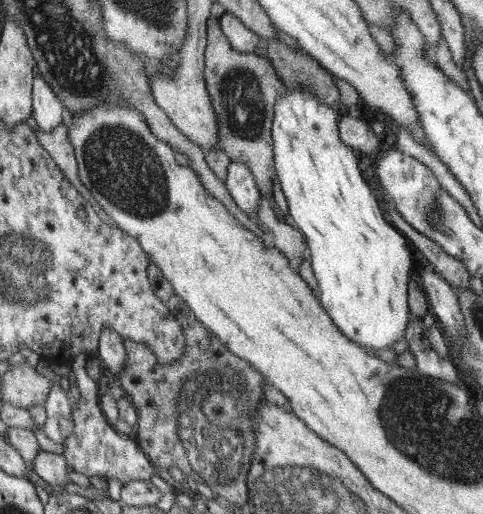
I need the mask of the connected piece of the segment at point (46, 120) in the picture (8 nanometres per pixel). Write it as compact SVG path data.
M35 76L32 84L32 116L37 121L39 132L51 132L65 121L65 106L49 83L41 76Z

